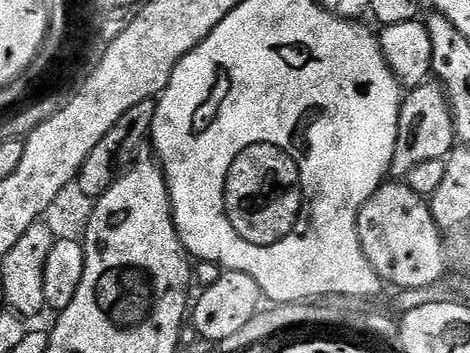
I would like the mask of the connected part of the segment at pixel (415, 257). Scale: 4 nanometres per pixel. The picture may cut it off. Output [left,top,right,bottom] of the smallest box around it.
[356,181,450,290]

